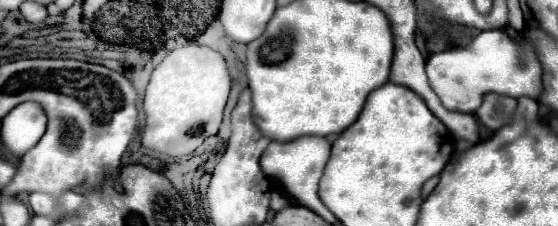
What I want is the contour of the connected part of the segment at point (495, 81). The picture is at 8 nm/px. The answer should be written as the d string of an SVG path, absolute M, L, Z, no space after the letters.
M482 31L466 47L452 47L430 55L426 75L442 105L448 111L460 113L476 113L484 93L500 93L514 99L522 95L536 99L542 93L542 69L536 69L536 65L520 65L520 55L510 55L510 49L506 49L506 33L502 31Z

